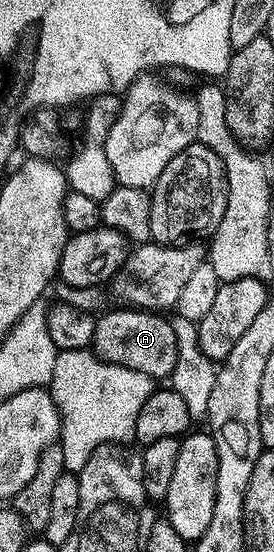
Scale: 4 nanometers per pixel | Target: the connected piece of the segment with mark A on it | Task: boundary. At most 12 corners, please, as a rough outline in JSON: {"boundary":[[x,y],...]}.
{"boundary":[[139,309],[96,320],[107,363],[167,380],[178,359],[171,322]]}

